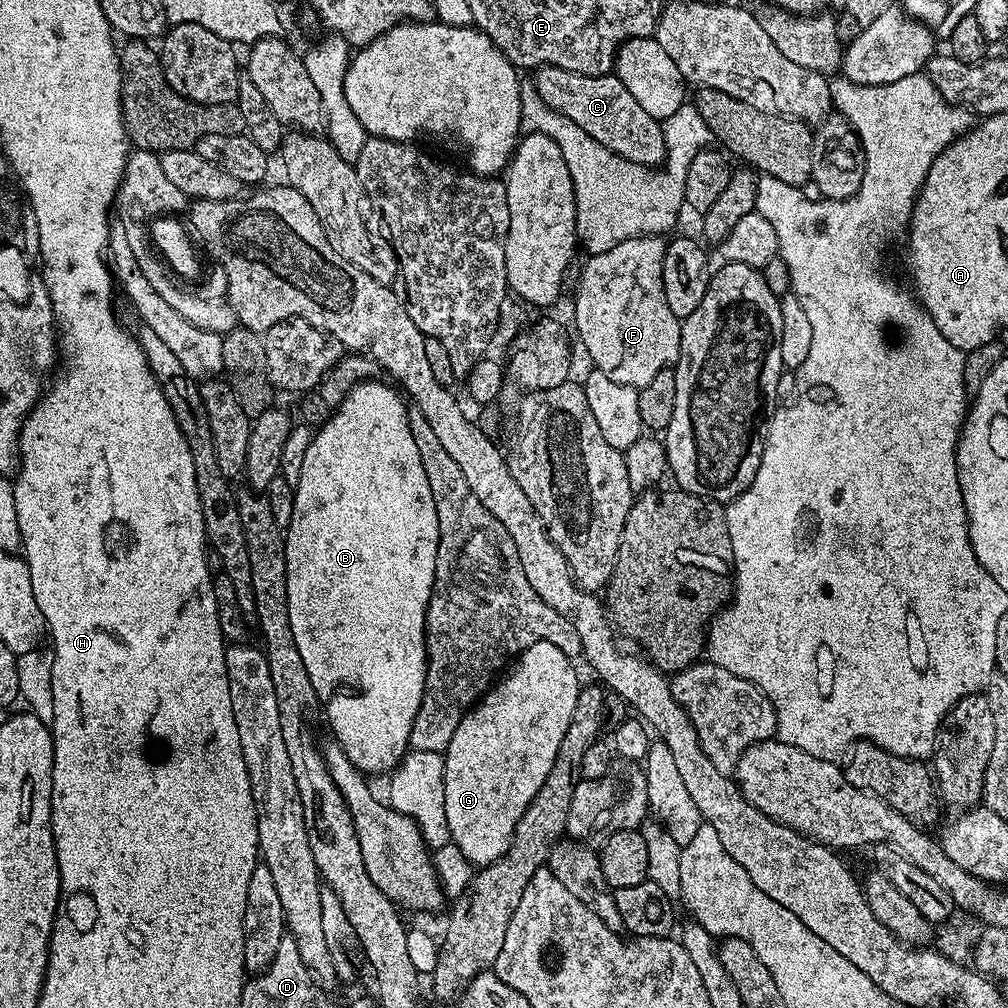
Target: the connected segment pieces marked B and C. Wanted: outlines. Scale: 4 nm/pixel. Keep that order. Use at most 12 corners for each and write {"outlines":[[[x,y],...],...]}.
{"outlines":[[[391,383],[294,485],[286,602],[335,743],[422,706],[438,510]],[[535,69],[542,102],[635,164],[668,143],[615,74]]]}

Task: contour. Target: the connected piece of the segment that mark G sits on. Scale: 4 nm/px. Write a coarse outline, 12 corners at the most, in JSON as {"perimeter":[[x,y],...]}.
{"perimeter":[[553,643],[521,652],[444,757],[452,843],[510,846],[574,718]]}

